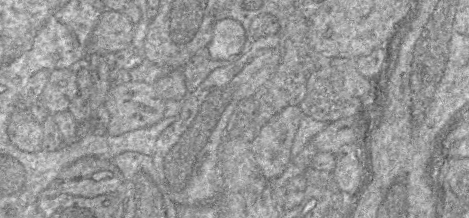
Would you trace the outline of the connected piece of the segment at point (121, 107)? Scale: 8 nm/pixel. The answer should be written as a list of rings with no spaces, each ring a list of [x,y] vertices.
[[[129,81],[111,88],[104,102],[110,114],[106,134],[119,136],[158,123],[164,118],[166,101],[144,82]]]

